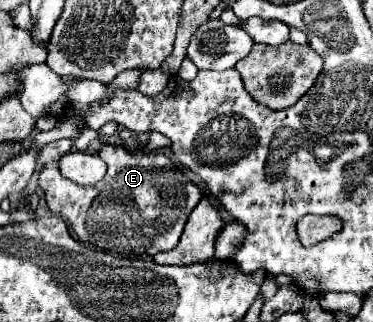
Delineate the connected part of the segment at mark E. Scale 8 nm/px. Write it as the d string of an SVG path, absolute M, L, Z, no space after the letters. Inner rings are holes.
M101 142L99 156L107 162L107 174L95 186L69 182L57 162L41 168L39 184L47 194L49 210L67 218L79 240L107 252L155 256L157 252L175 248L187 216L203 192L189 182L167 156L133 154L115 142ZM135 204L139 210L135 210Z

